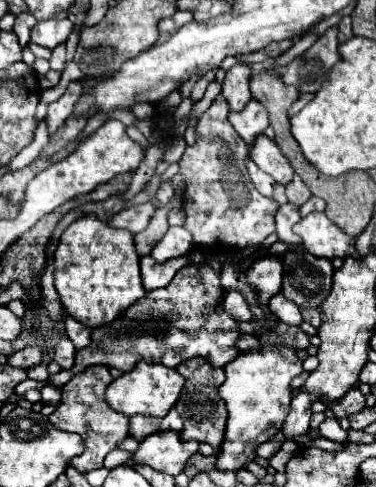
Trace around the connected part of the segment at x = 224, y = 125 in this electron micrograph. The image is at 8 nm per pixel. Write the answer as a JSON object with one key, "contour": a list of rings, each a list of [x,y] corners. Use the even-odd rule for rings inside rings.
{"contour":[[[217,96],[213,104],[205,110],[205,114],[199,120],[195,138],[197,142],[193,146],[185,148],[183,158],[179,160],[179,172],[185,178],[185,228],[193,234],[193,244],[195,246],[211,246],[211,244],[225,244],[233,248],[251,248],[261,244],[269,234],[275,232],[275,212],[279,204],[273,198],[267,198],[259,194],[249,178],[247,166],[245,166],[245,156],[247,156],[247,146],[243,138],[233,130],[229,124],[229,104],[225,98]]]}

